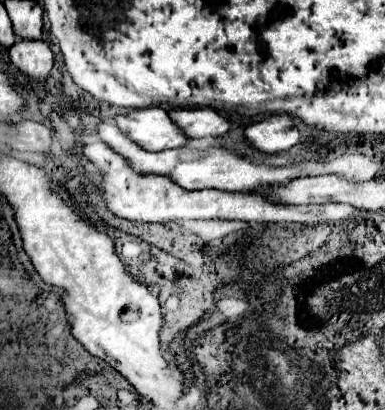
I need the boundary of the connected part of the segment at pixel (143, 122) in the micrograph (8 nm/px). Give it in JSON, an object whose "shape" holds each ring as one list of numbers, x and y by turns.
{"shape":[[161,107,137,109,127,115,115,117,115,121,125,135,133,137,133,141,143,145,147,151,177,149,177,147,185,147,191,141,175,125,169,113]]}

